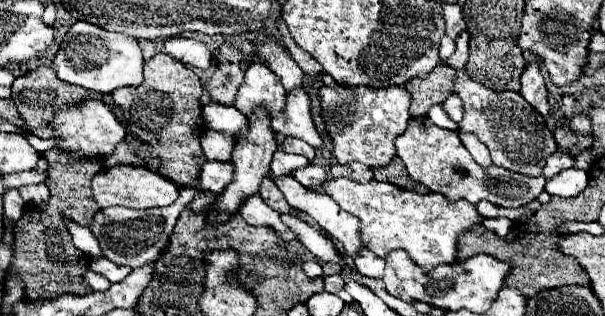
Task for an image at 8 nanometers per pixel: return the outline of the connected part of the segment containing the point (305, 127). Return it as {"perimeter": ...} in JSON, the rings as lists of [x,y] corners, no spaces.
{"perimeter":[[[303,88],[287,96],[287,114],[283,114],[283,118],[275,118],[275,122],[271,122],[271,128],[283,136],[305,140],[313,148],[323,146],[323,138],[311,118],[309,96]]]}

